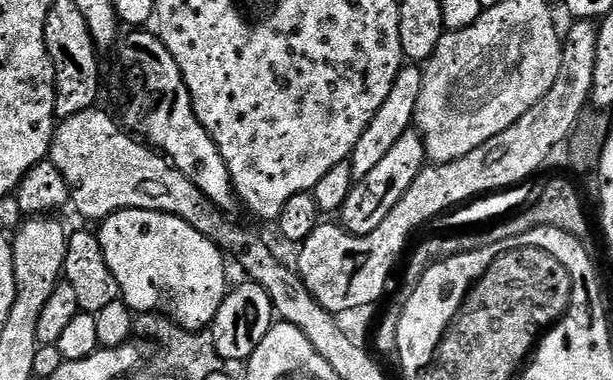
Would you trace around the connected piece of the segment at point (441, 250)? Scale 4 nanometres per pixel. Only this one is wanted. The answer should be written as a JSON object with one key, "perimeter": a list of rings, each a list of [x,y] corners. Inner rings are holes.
{"perimeter":[[[554,178],[542,190],[542,195],[535,200],[531,206],[526,206],[523,210],[515,212],[511,218],[502,218],[499,222],[494,222],[491,226],[482,226],[479,230],[466,230],[463,234],[438,234],[435,238],[430,238],[427,242],[422,242],[414,250],[414,255],[410,258],[410,263],[406,266],[406,271],[402,274],[403,299],[412,296],[416,292],[416,284],[436,264],[448,260],[452,256],[460,256],[464,252],[476,252],[480,248],[488,248],[488,244],[500,244],[512,236],[520,236],[524,232],[532,232],[536,228],[560,228],[560,232],[568,232],[576,240],[584,244],[590,244],[594,234],[590,231],[590,222],[586,219],[586,210],[582,207],[582,198],[578,195],[578,190],[566,178]]]}

